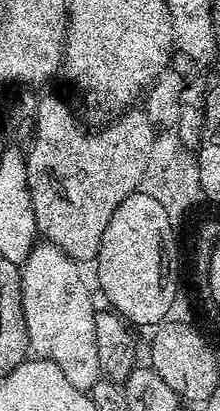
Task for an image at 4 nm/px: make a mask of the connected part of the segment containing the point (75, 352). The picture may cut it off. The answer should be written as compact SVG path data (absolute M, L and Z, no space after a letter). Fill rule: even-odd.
M43 246L32 247L30 257L22 264L20 273L28 346L35 358L58 365L70 385L88 393L102 377L98 341L94 337L94 317L98 307L92 304L92 295L76 268L79 267L77 260L62 253L62 249Z

